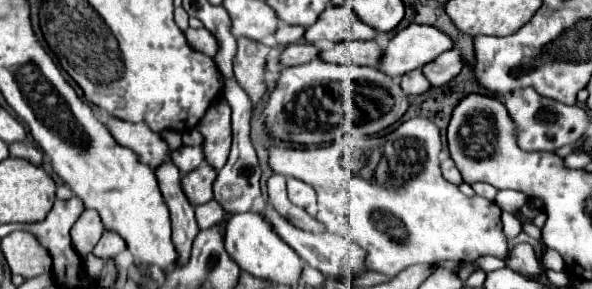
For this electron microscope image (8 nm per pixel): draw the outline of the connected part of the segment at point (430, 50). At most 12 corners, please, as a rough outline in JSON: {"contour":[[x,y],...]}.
{"contour":[[410,24],[384,48],[378,70],[400,78],[452,48],[434,26]]}

